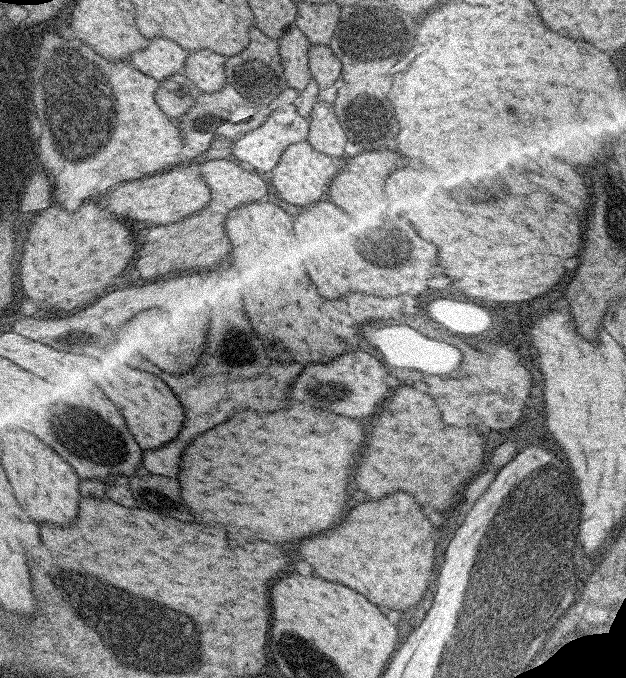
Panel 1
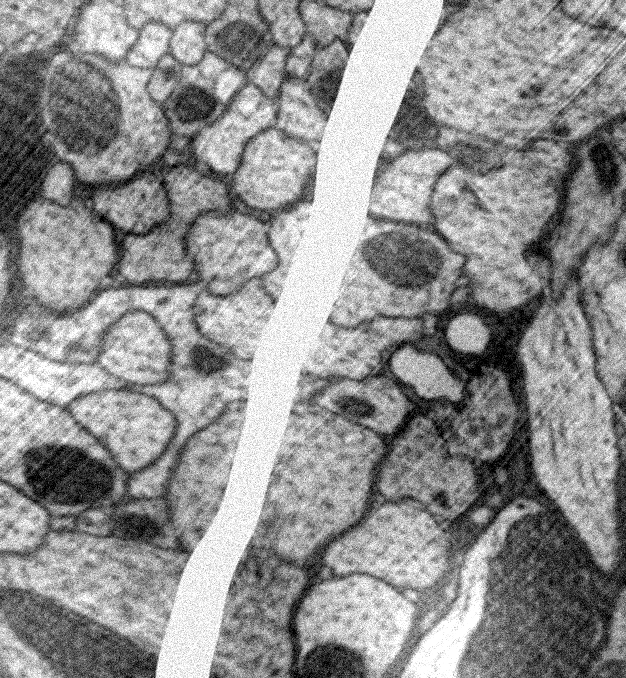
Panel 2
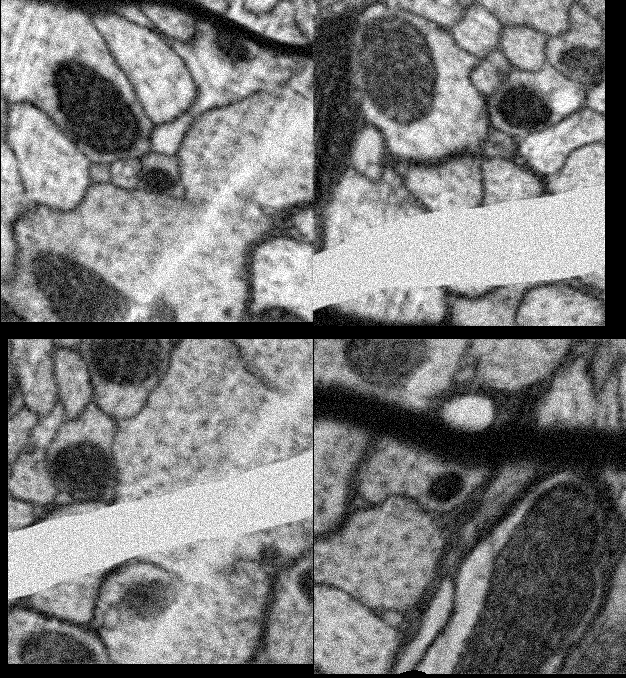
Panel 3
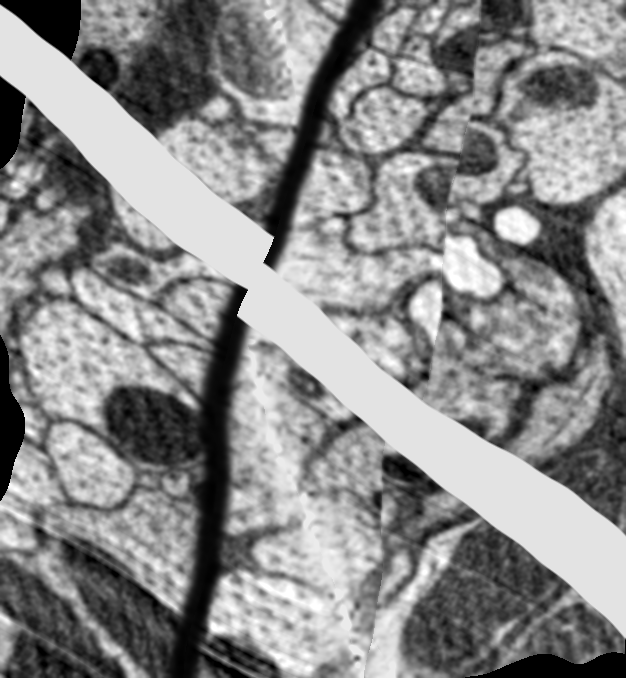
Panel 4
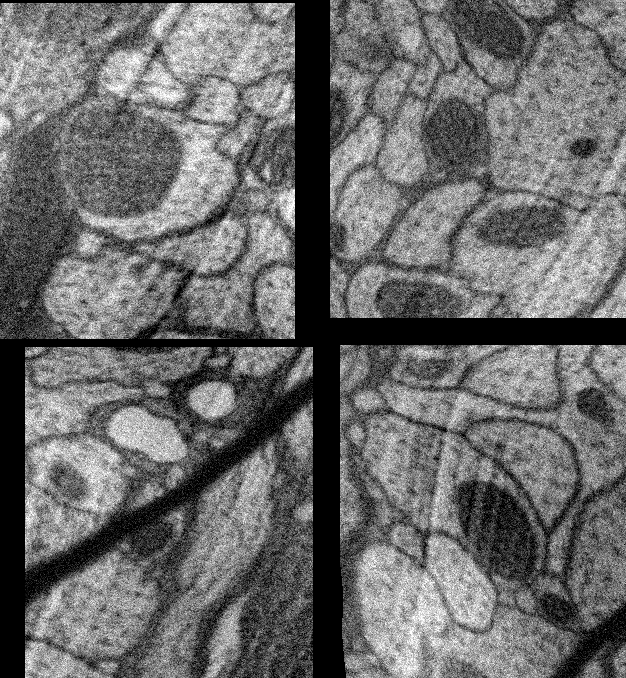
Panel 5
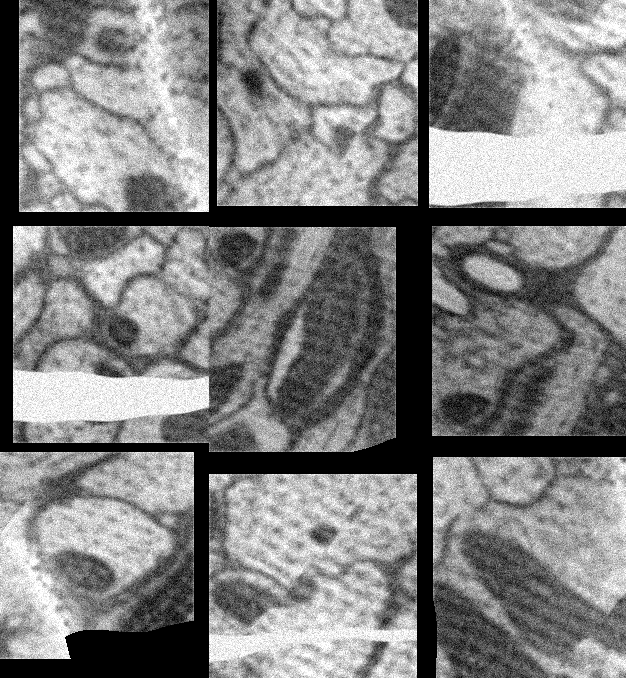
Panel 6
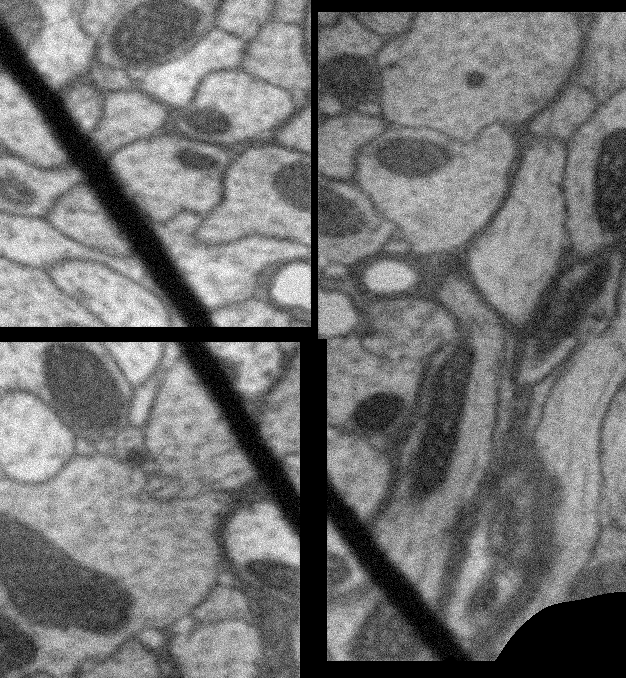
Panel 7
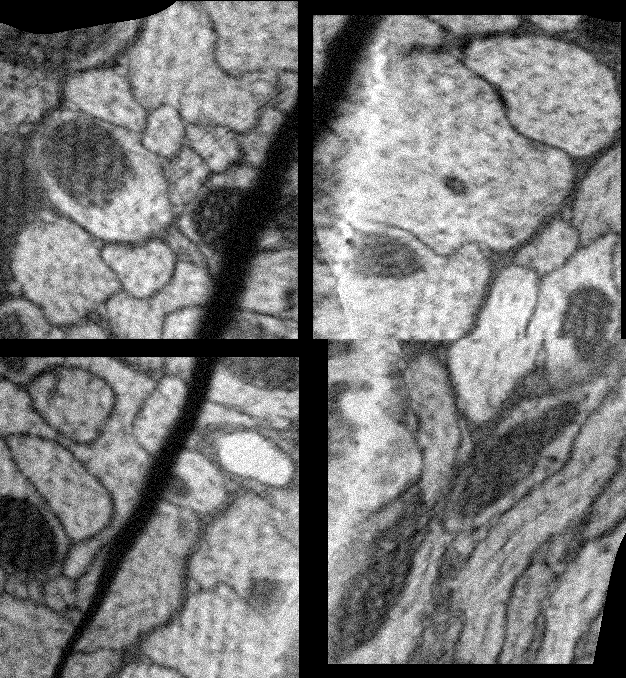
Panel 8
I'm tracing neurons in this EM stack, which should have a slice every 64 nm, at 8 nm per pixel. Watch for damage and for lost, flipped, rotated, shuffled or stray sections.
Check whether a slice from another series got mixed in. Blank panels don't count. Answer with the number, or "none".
none

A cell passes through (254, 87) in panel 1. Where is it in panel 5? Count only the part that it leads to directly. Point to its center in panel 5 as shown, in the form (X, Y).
(359, 38)

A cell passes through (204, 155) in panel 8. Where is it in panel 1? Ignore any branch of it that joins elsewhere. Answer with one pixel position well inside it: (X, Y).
(205, 70)

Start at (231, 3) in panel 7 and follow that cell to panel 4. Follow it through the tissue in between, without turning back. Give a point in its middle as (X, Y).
(387, 33)

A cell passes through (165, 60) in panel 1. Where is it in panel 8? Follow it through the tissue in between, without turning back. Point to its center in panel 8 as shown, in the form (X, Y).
(165, 131)

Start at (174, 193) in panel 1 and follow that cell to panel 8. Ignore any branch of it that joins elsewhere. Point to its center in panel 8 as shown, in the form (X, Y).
(139, 272)

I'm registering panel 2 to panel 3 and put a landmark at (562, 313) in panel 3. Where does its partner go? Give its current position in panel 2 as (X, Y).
(223, 234)

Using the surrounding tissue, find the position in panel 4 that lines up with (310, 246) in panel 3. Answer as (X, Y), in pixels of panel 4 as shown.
(269, 580)

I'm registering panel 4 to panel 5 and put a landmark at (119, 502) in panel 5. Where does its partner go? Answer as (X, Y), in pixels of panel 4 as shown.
(340, 411)

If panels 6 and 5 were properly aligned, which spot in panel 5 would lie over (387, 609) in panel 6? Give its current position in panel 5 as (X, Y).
(624, 235)

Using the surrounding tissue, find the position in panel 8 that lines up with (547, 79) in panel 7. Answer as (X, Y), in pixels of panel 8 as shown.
(536, 217)

